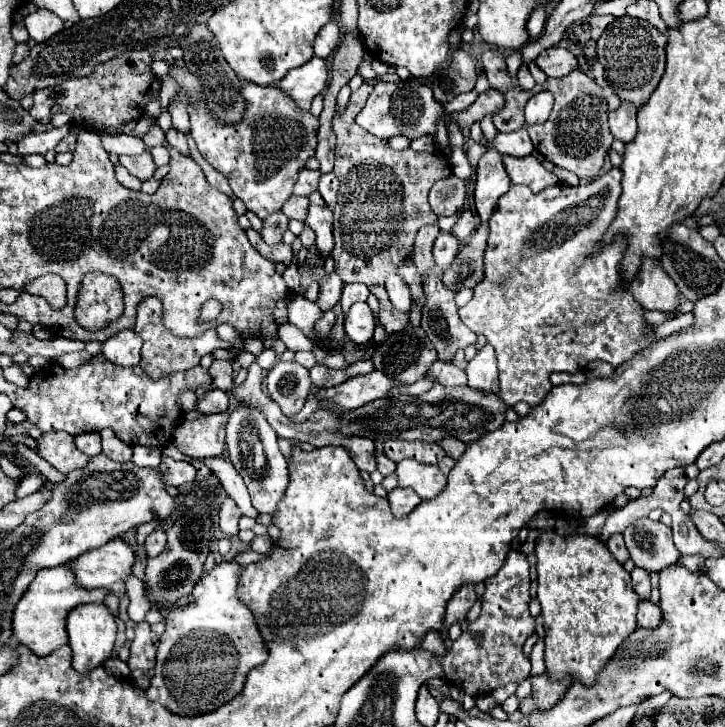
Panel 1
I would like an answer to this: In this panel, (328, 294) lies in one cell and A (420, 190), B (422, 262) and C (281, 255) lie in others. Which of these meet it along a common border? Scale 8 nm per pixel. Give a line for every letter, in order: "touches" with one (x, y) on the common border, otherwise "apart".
A: touches (340, 276)
B: apart
C: apart

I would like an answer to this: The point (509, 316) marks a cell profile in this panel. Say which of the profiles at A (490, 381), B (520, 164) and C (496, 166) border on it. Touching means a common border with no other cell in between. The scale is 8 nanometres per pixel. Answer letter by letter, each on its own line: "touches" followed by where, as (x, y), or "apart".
A: touches (496, 366)
B: touches (532, 189)
C: touches (503, 194)

